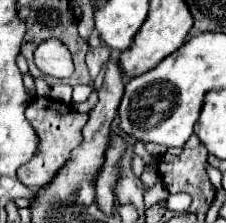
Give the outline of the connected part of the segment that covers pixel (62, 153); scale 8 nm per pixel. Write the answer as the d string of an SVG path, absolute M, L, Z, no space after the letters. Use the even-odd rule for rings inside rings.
M33 98L25 110L25 118L29 120L29 124L35 128L35 132L39 136L39 148L29 162L25 162L23 166L17 168L17 178L25 186L37 190L37 188L47 186L57 176L57 172L65 166L65 162L71 158L71 152L77 146L81 146L83 126L87 124L89 114L81 114L63 102L55 102L55 100L47 100L47 98Z

